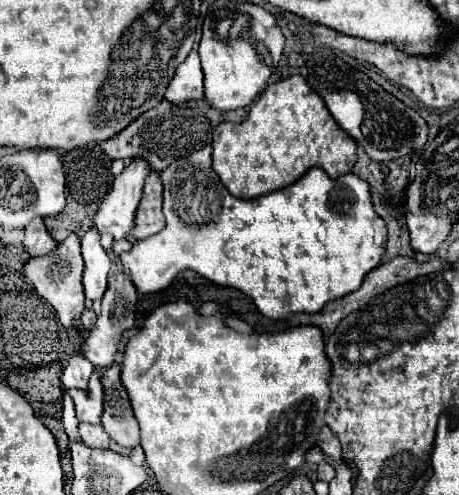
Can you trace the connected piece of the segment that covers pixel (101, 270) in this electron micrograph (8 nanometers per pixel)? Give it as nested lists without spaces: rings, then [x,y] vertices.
[[[96,230],[86,232],[82,238],[82,256],[84,256],[84,294],[90,300],[100,300],[106,290],[106,278],[110,272],[110,258],[100,246],[100,236]]]

